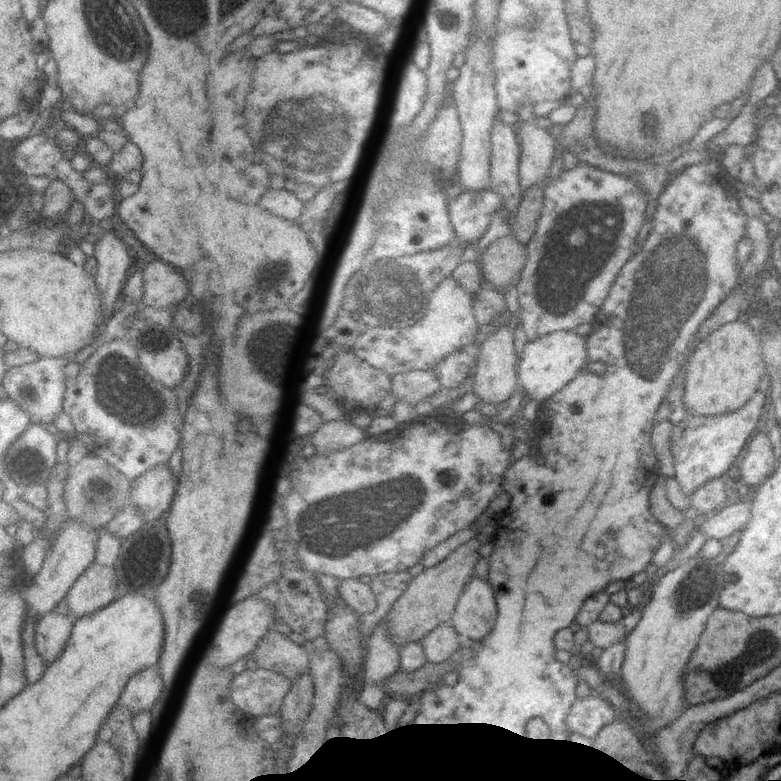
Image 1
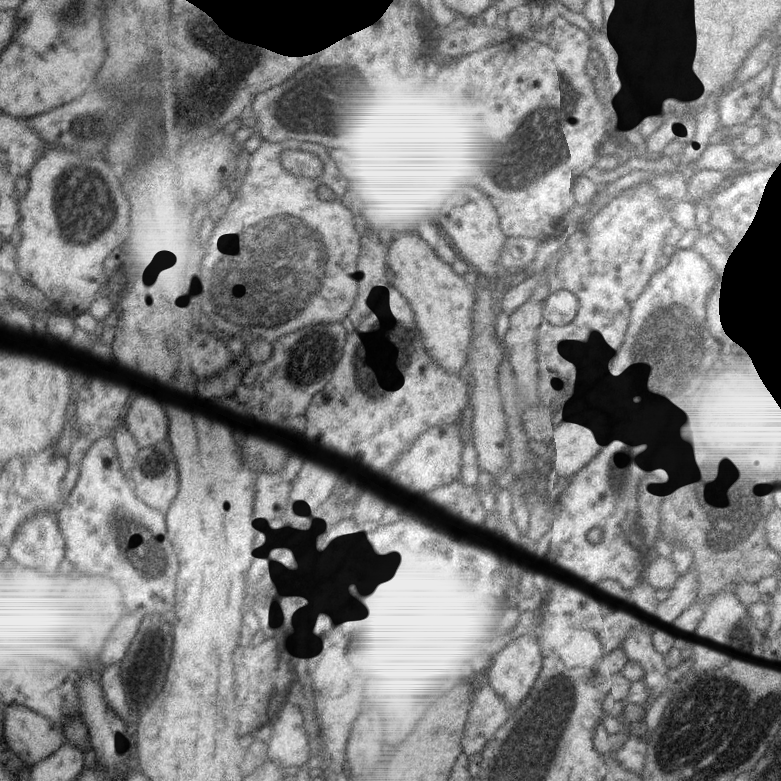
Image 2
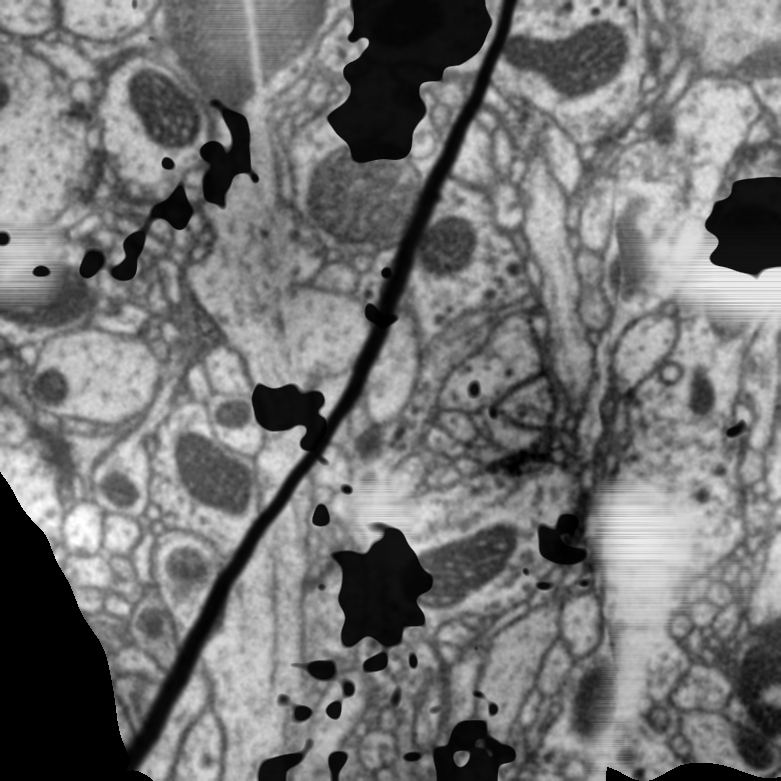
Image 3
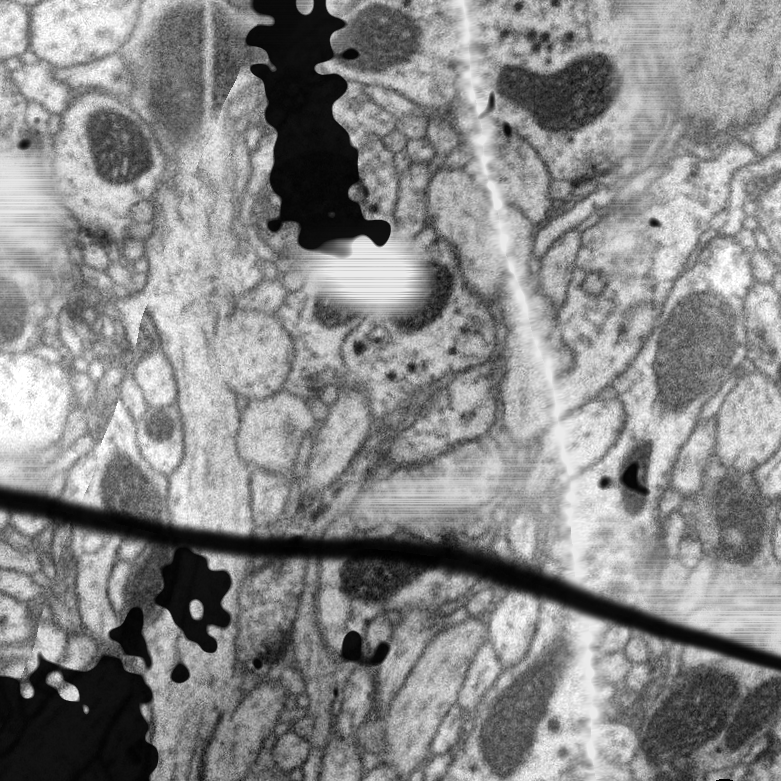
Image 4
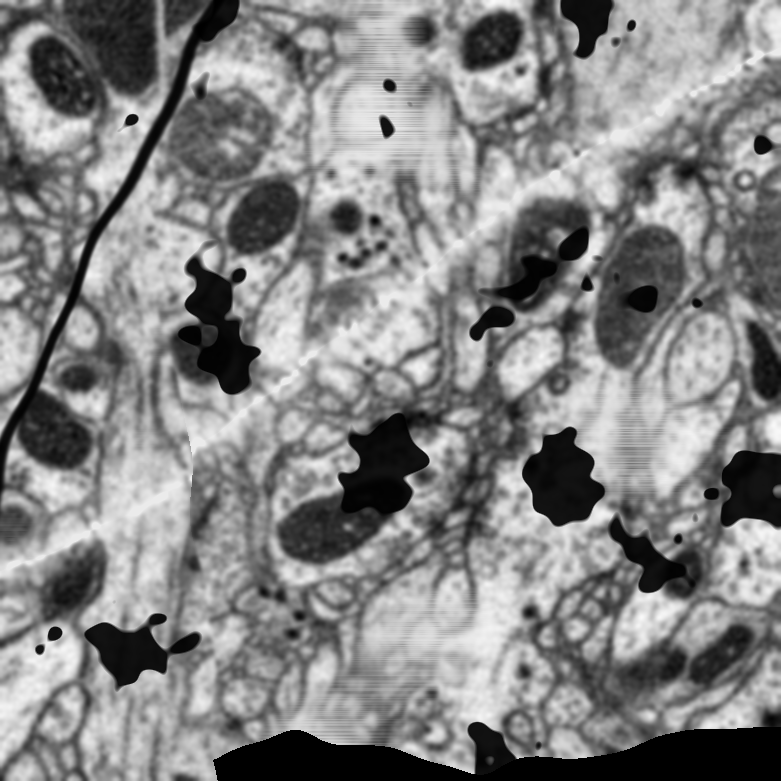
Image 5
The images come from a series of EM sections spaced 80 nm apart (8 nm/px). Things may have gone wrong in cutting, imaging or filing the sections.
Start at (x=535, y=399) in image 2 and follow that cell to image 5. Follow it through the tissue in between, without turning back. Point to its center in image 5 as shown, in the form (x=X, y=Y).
(x=499, y=168)

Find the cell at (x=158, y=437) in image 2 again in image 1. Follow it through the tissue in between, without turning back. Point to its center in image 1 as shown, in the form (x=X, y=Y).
(x=163, y=287)

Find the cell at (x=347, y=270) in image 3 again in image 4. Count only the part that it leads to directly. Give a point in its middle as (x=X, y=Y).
(x=269, y=295)

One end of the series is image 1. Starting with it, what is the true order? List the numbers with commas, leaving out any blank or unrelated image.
1, 5, 3, 4, 2

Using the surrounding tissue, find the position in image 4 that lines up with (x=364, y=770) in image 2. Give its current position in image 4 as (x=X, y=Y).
(x=357, y=713)

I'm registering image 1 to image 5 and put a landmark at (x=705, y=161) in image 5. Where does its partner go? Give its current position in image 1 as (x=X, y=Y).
(x=731, y=168)

